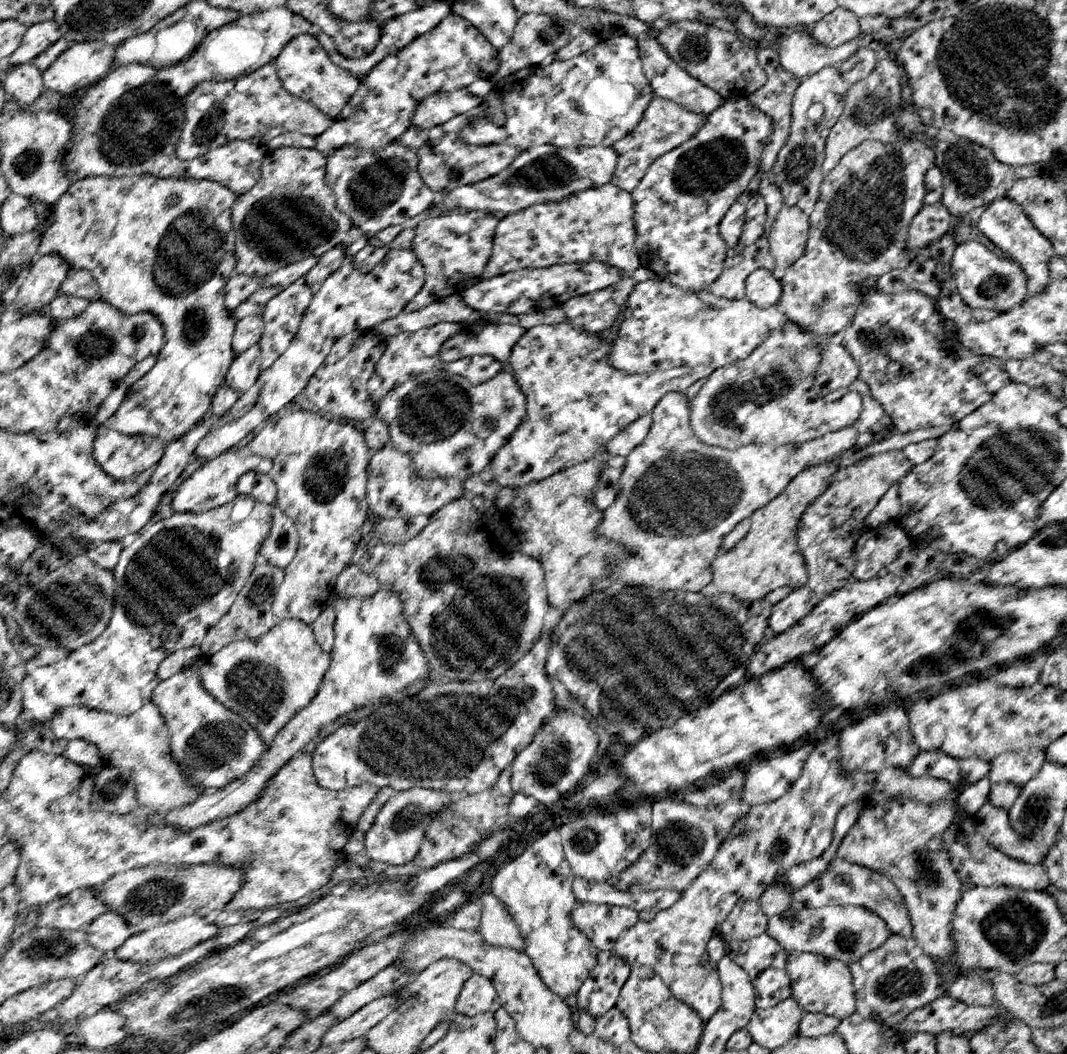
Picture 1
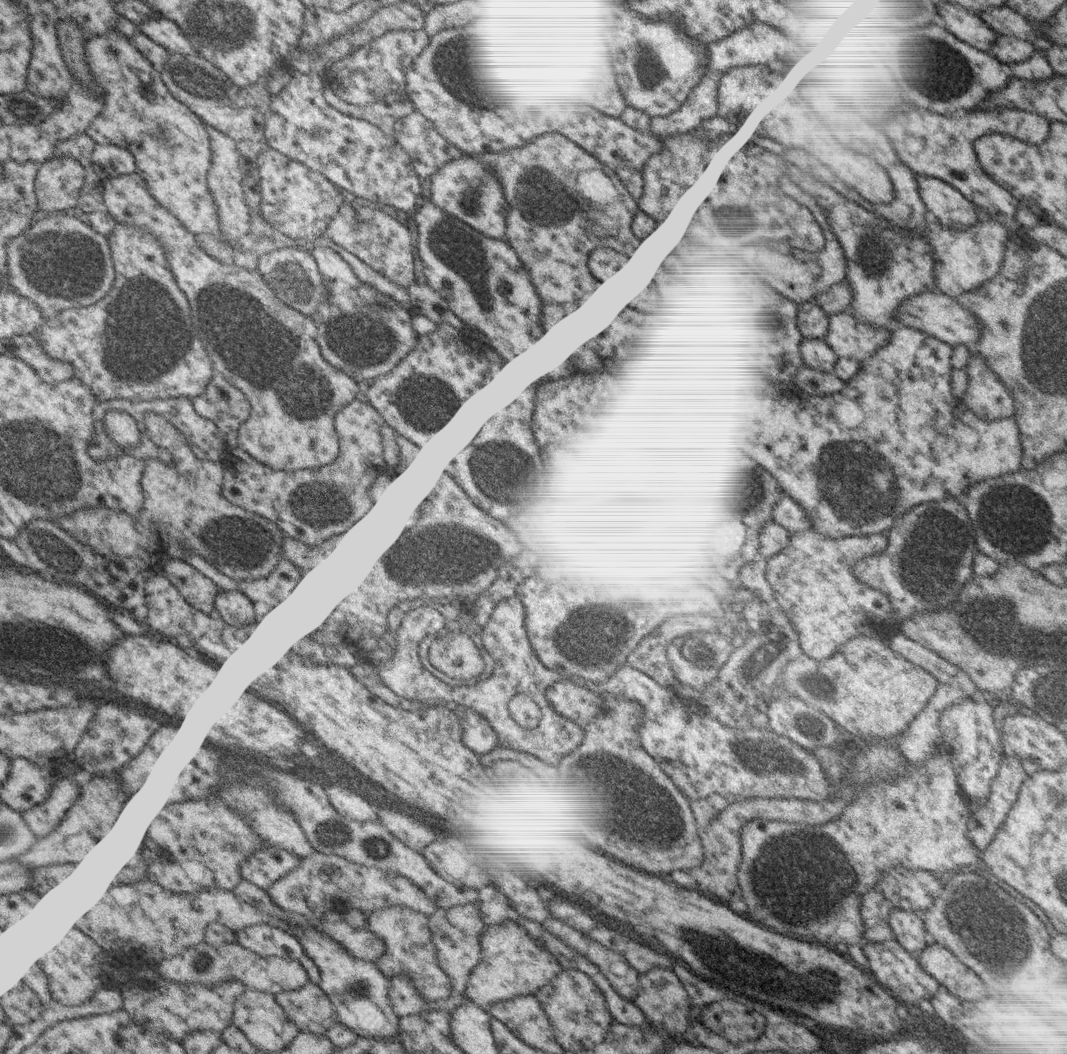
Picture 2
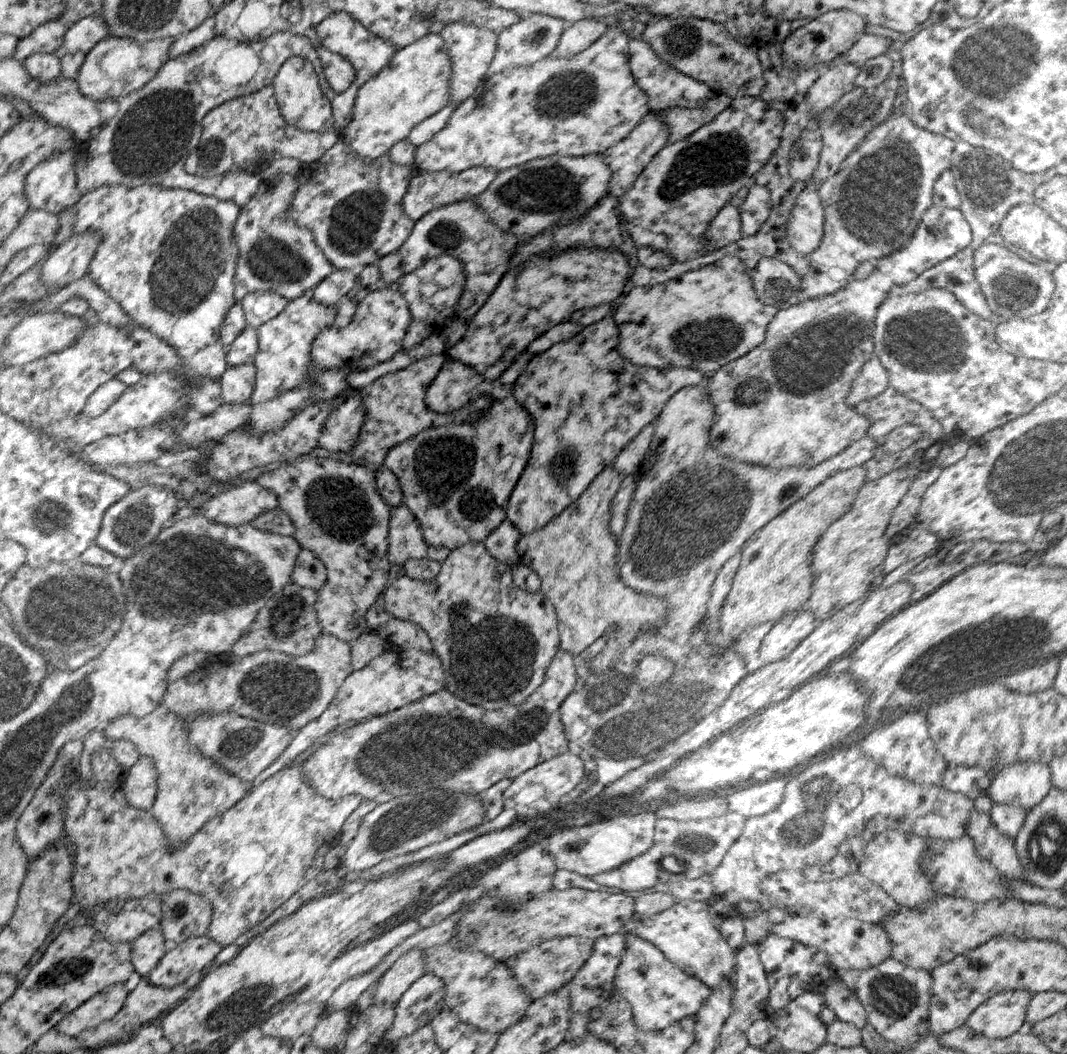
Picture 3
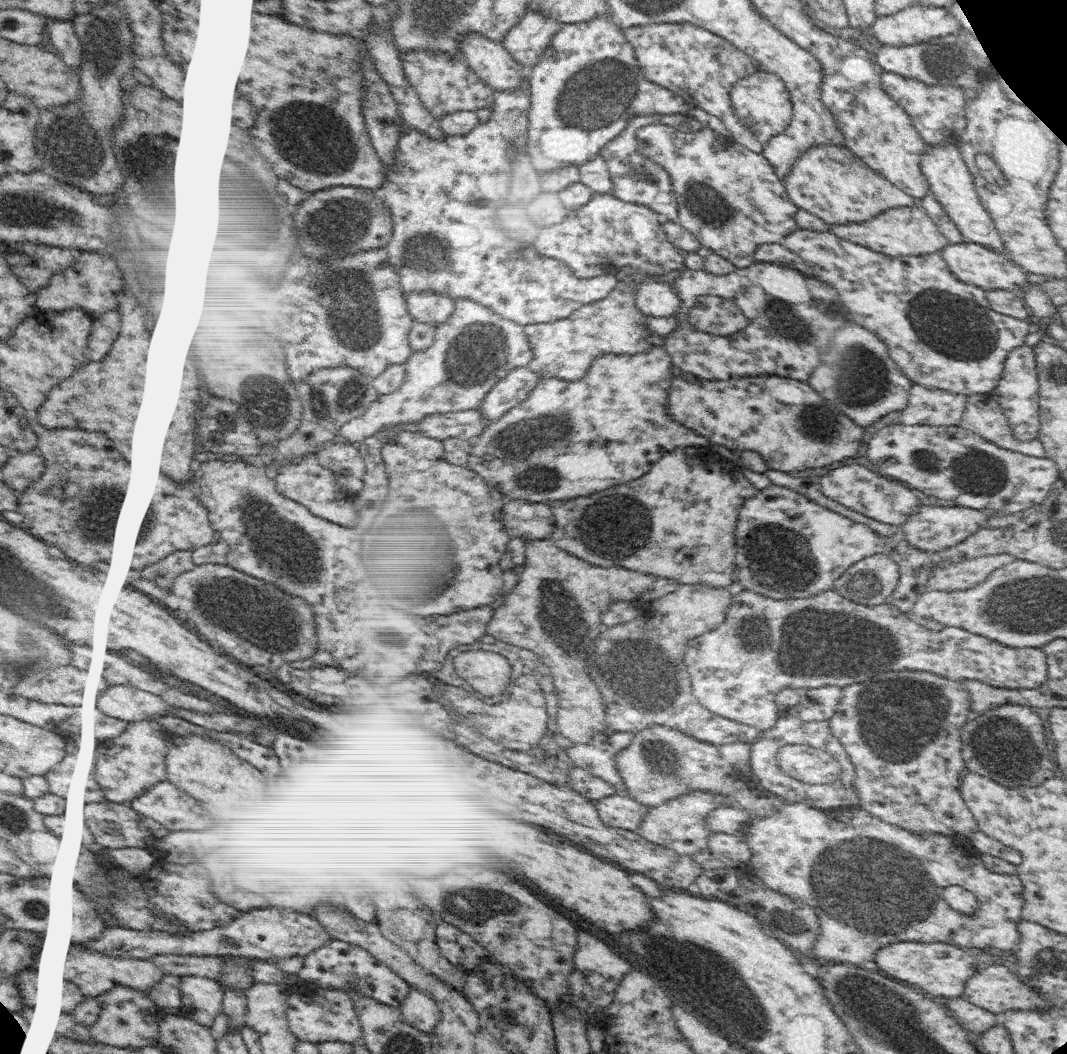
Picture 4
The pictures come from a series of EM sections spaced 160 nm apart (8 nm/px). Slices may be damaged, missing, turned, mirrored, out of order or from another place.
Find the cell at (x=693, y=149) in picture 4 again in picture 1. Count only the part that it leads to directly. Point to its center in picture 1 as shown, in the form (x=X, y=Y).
(x=380, y=186)

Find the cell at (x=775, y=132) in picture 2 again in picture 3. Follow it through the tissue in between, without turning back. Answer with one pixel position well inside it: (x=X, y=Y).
(x=298, y=92)

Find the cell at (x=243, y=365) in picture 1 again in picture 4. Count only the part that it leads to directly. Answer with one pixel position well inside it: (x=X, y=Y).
(x=545, y=209)

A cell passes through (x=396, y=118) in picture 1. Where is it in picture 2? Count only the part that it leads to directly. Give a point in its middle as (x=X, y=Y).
(x=655, y=68)

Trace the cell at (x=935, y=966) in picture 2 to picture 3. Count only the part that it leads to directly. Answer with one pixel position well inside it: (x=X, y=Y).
(x=108, y=1004)

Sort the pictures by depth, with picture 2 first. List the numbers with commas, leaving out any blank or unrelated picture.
2, 4, 3, 1

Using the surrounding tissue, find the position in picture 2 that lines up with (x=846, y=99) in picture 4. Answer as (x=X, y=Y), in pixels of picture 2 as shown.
(x=714, y=8)

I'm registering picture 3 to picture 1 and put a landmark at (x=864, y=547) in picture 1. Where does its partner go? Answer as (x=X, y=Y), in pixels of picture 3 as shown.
(x=880, y=552)

